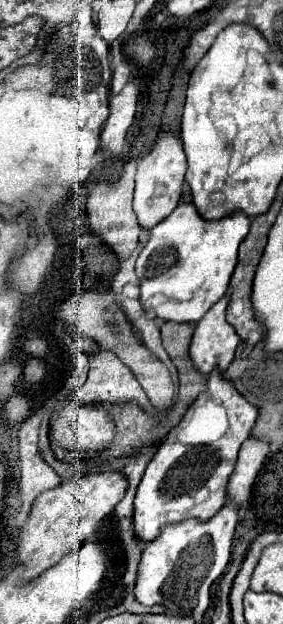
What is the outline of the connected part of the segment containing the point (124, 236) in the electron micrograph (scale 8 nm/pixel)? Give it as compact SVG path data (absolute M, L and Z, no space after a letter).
M137 160L125 162L125 170L117 184L91 184L89 186L89 226L91 232L101 240L101 244L109 246L119 260L127 260L131 252L137 248L141 226L137 224L137 216L133 212L133 188L135 188L135 170Z

